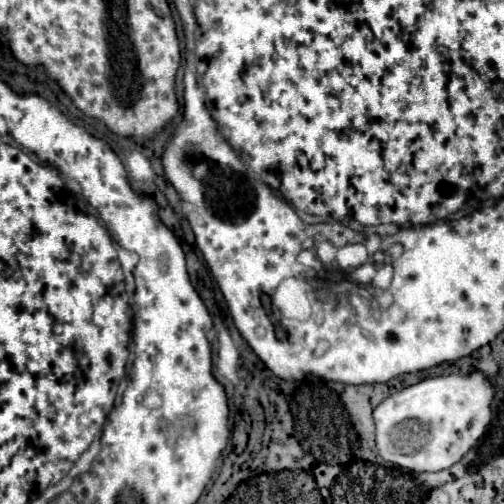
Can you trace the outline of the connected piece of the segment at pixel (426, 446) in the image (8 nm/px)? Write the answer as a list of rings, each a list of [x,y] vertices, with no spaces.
[[[478,371],[472,375],[432,377],[396,391],[372,413],[376,425],[376,451],[382,459],[412,473],[448,469],[484,435],[492,421],[492,397],[494,387]]]

